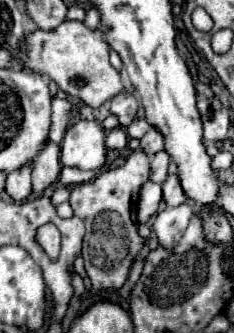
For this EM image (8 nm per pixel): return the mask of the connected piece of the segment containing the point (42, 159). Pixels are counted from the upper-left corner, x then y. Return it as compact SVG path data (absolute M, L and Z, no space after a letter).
M47 142L47 146L41 150L41 154L35 158L33 168L33 194L39 196L43 190L53 186L61 174L61 146L57 142Z

